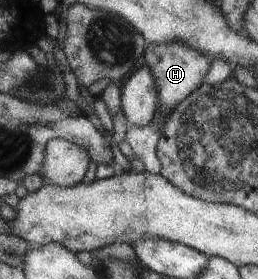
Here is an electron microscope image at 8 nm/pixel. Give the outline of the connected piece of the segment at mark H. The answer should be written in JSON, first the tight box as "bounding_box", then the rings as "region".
{"bounding_box":[144,42,211,117],"region":[[[181,42],[149,44],[144,57],[156,86],[156,114],[159,117],[168,117],[178,102],[200,85],[211,66],[210,60],[201,51]]]}

